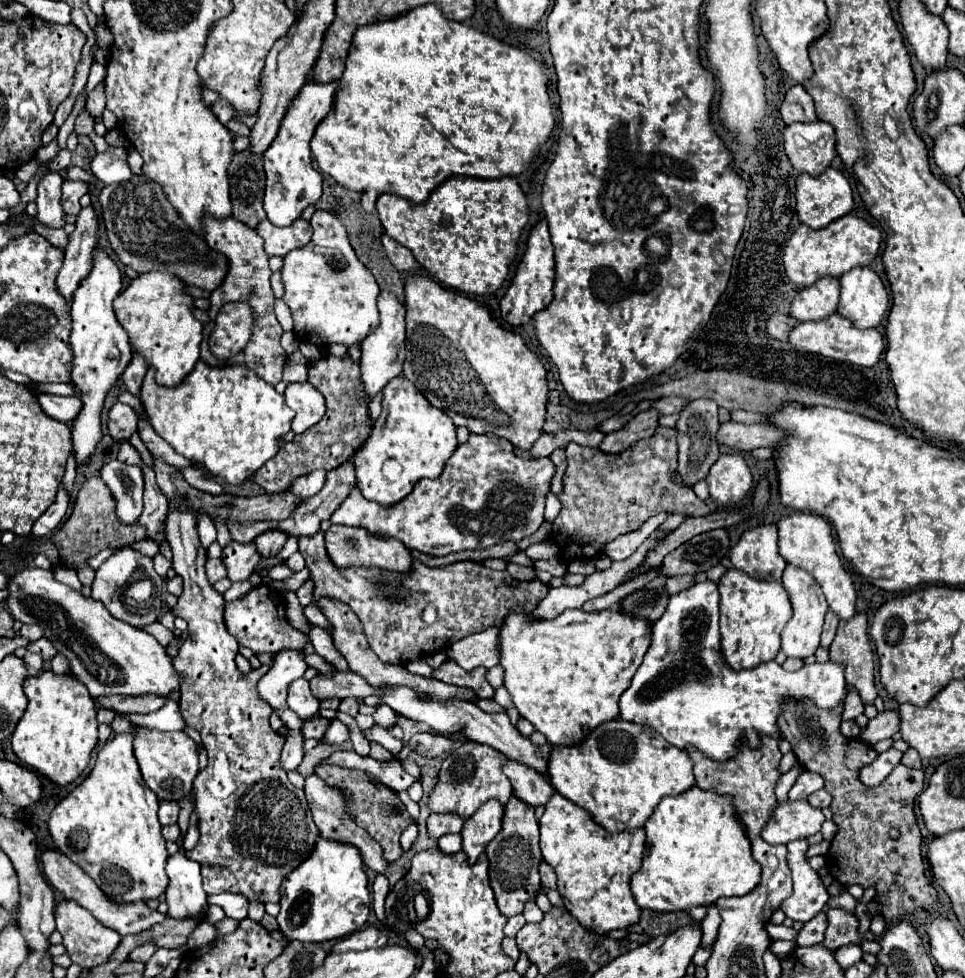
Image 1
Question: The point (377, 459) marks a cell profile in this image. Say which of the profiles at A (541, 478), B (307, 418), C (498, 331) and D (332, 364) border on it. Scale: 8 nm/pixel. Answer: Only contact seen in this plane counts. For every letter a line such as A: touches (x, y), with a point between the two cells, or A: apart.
A: touches (411, 489)
B: apart
C: touches (429, 400)
D: touches (363, 443)

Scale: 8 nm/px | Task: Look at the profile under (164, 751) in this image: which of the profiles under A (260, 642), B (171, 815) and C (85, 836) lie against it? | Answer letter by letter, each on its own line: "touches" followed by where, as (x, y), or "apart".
A: apart
B: touches (168, 800)
C: touches (139, 767)

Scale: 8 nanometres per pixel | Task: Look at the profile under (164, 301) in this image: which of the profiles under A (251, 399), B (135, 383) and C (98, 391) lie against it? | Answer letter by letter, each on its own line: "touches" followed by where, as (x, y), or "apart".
A: touches (174, 386)
B: touches (142, 357)
C: touches (121, 324)

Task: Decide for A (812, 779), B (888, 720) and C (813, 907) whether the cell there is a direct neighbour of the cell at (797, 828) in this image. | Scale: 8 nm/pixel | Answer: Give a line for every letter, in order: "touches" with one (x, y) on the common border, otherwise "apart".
A: touches (797, 800)
B: apart
C: touches (795, 840)

